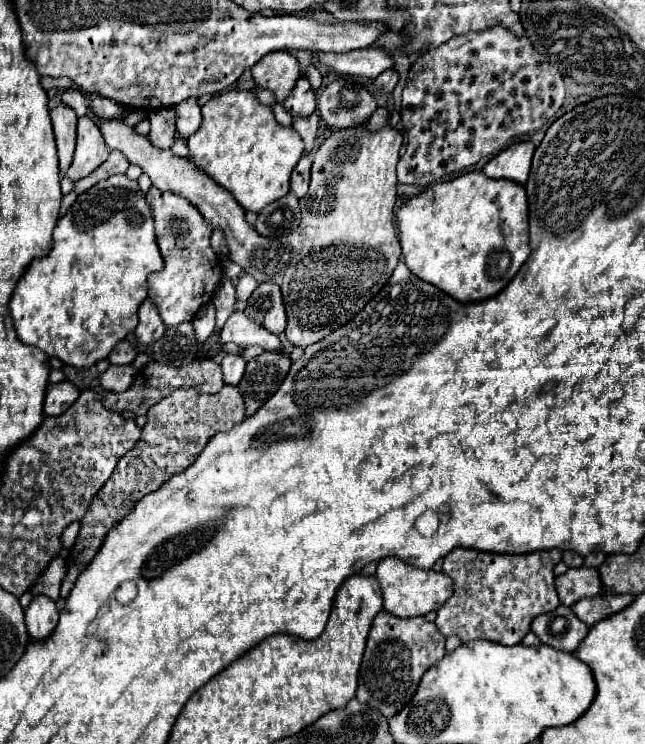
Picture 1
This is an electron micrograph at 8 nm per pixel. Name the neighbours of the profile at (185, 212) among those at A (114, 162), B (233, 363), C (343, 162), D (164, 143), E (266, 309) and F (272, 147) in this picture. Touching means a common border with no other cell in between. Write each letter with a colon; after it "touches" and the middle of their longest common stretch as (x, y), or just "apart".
A: apart
B: apart
C: touches (187, 201)
D: apart
E: apart
F: apart

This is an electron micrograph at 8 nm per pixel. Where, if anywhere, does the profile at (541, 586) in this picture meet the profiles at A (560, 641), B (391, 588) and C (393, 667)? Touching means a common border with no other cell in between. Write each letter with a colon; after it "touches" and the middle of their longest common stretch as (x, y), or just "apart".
A: touches (541, 613)
B: touches (452, 586)
C: touches (439, 630)

